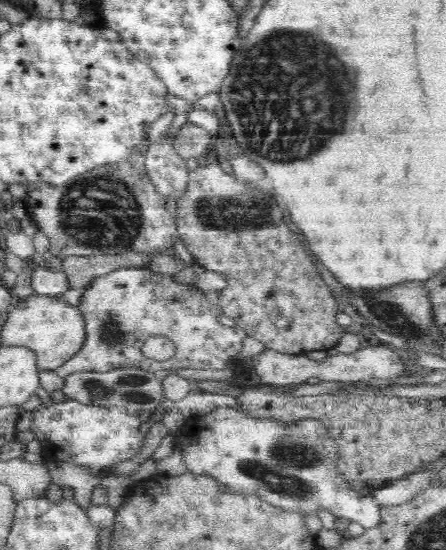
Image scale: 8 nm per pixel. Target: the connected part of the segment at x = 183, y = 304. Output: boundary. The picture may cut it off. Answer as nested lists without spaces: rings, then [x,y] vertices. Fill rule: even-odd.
[[[120,268],[112,273],[93,279],[84,290],[77,306],[85,323],[86,337],[80,351],[68,359],[55,372],[60,377],[82,373],[82,371],[98,371],[106,373],[120,367],[136,367],[144,371],[164,371],[174,369],[253,369],[250,360],[241,359],[244,332],[240,327],[228,327],[220,324],[218,317],[222,315],[220,306],[208,302],[204,293],[196,285],[182,284],[174,281],[171,275],[157,274],[148,268]],[[161,335],[176,344],[176,355],[166,361],[154,361],[143,356],[142,346],[152,336]]]

